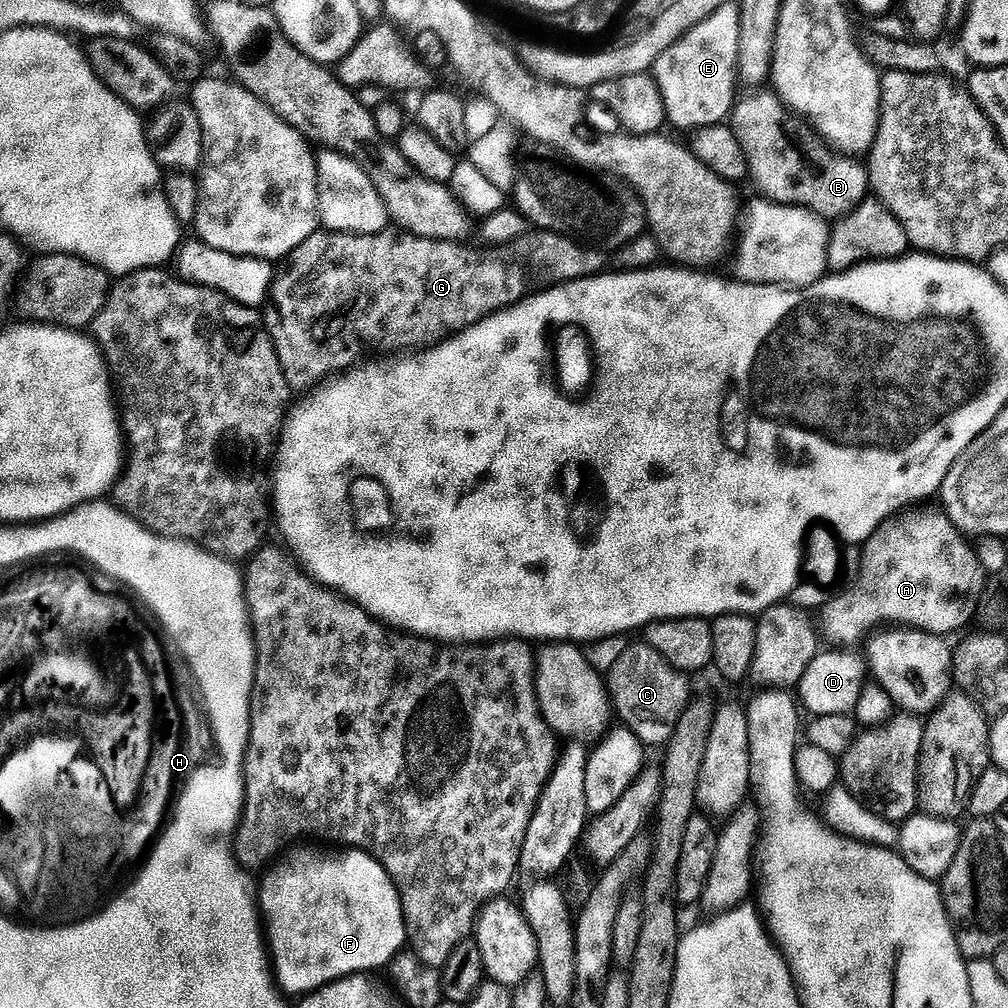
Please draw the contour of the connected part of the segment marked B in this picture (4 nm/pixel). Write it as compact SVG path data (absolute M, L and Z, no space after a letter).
M779 95L748 96L733 107L730 127L735 132L738 142L744 151L747 171L754 183L760 187L759 195L774 204L791 204L794 208L805 208L818 214L823 220L839 222L852 213L863 200L870 196L870 172L855 159L848 158L845 164L840 163L840 156L823 147L816 148L809 154L808 160L792 145L792 120L789 109Z

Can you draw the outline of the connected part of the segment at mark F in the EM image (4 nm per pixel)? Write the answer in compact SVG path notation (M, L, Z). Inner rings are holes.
M304 846L293 847L279 857L278 863L280 865L265 878L264 888L262 884L262 891L258 896L263 915L266 917L266 940L270 945L270 960L274 965L274 975L279 987L288 994L291 994L291 992L311 994L323 988L324 985L331 984L333 980L343 980L346 976L355 976L357 974L372 974L375 973L375 968L380 968L383 964L384 967L391 965L397 953L405 947L404 939L409 939L410 929L404 918L404 907L400 901L400 891L396 889L395 882L388 877L388 871L373 856L359 850L319 852L316 848L300 847Z

